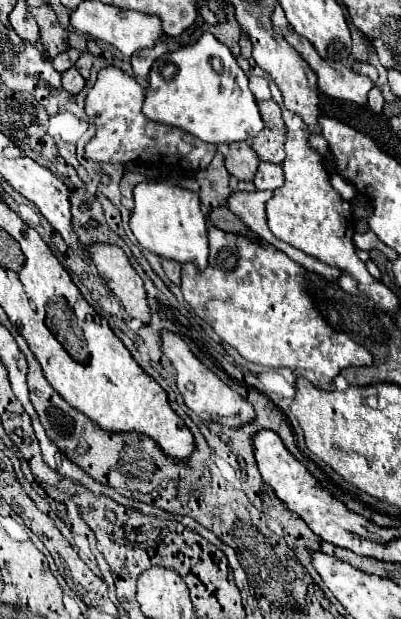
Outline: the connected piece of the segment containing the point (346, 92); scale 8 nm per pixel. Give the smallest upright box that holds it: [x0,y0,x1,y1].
[282,29,374,105]

